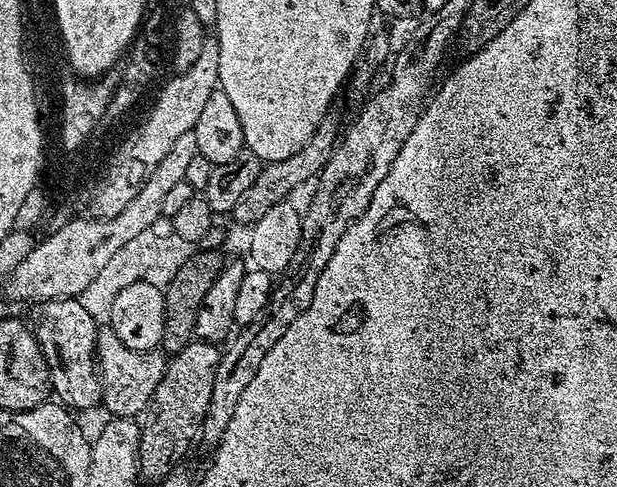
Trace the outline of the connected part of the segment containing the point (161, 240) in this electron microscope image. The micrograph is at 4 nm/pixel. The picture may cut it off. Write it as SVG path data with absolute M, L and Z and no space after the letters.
M156 228L148 229L147 231L143 231L142 234L138 234L138 237L132 238L130 242L126 242L121 250L118 250L118 253L110 258L110 261L106 266L95 275L95 279L91 281L90 286L88 286L78 297L78 301L80 301L82 306L86 308L87 313L95 319L98 326L103 327L109 324L112 304L115 303L116 296L119 295L119 292L123 291L125 287L129 287L132 283L143 281L151 283L152 286L165 288L169 285L171 279L175 277L176 272L179 271L179 267L183 265L193 252L192 242L180 239L179 236L175 236L172 233L165 232L165 234L159 233L158 231L159 230Z

